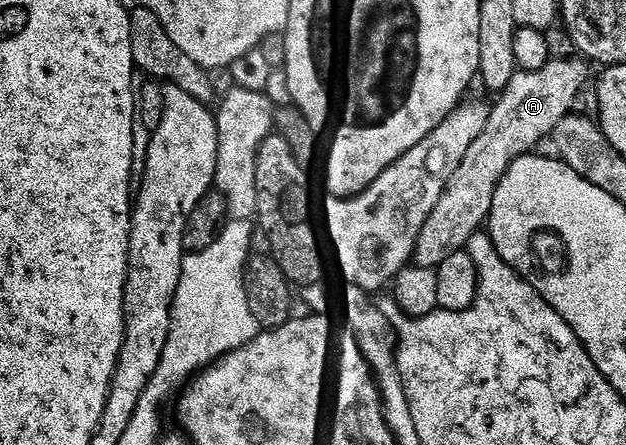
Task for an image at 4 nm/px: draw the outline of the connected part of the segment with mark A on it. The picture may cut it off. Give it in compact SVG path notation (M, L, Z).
M581 57L550 59L538 71L518 69L513 74L507 89L500 92L498 99L501 100L492 104L487 129L471 141L459 169L455 169L446 191L419 233L413 253L416 266L439 268L451 253L468 248L471 237L488 224L495 189L511 165L519 157L536 152L540 148L537 146L552 136L559 121L576 108L573 106L589 79L588 66L590 64Z

